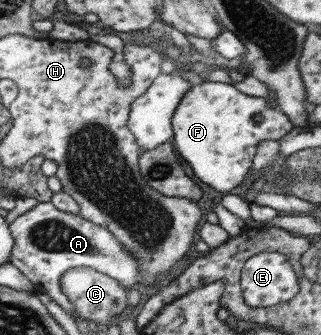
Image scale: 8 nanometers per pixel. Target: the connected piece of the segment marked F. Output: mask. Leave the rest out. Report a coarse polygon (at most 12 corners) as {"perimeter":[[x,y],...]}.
{"perimeter":[[192,85],[172,140],[221,194],[293,126],[262,93]]}

